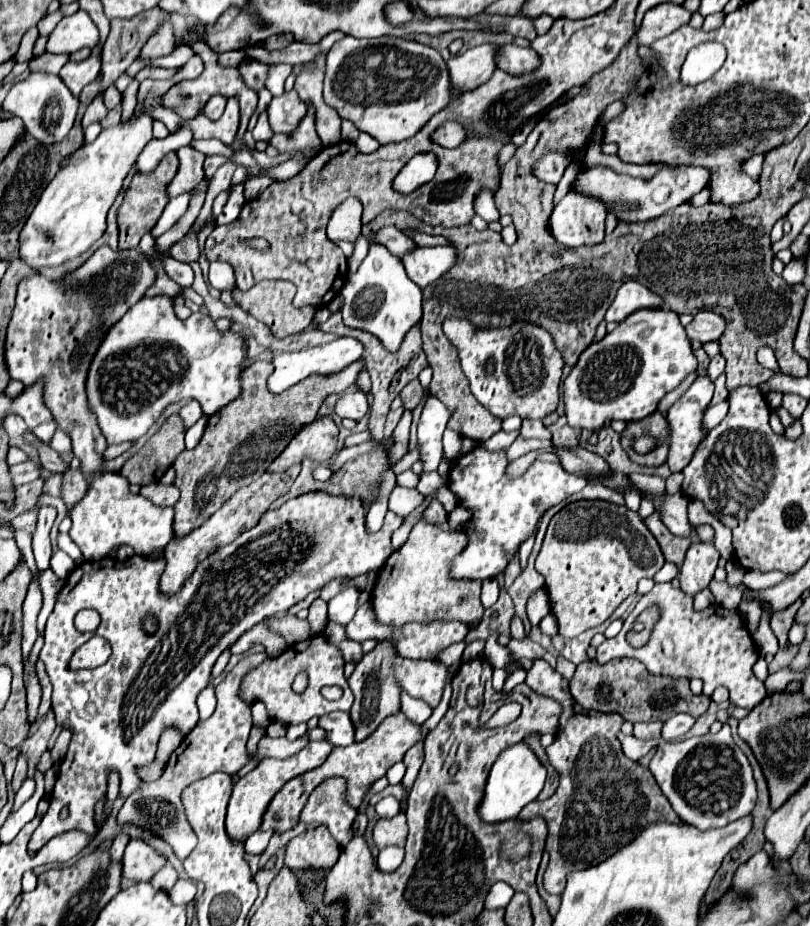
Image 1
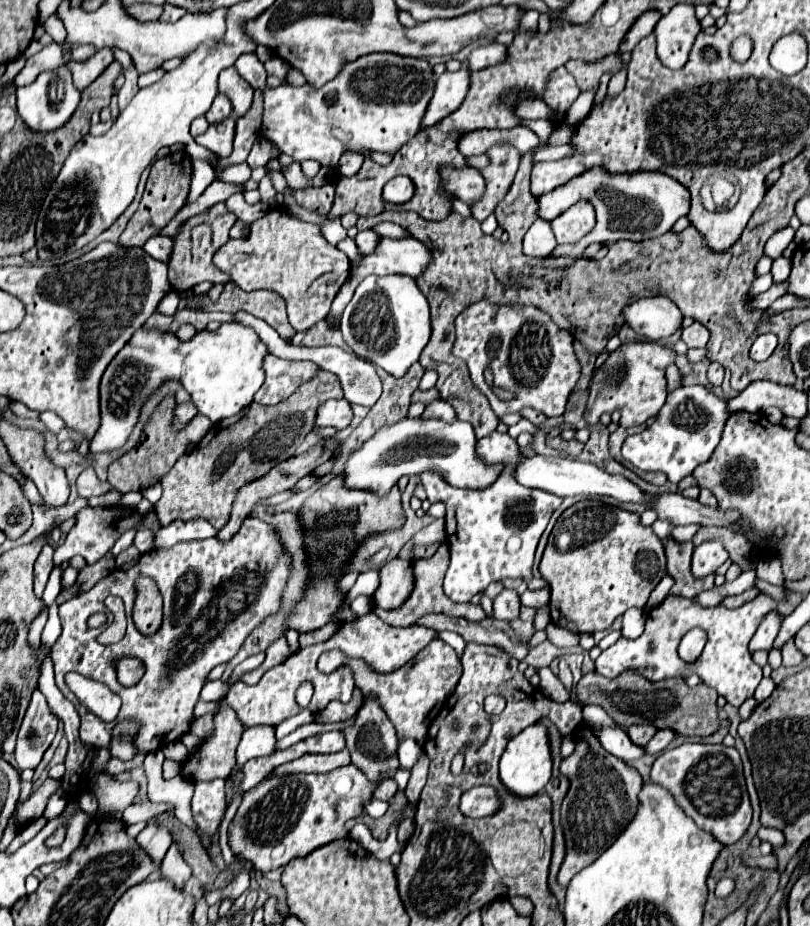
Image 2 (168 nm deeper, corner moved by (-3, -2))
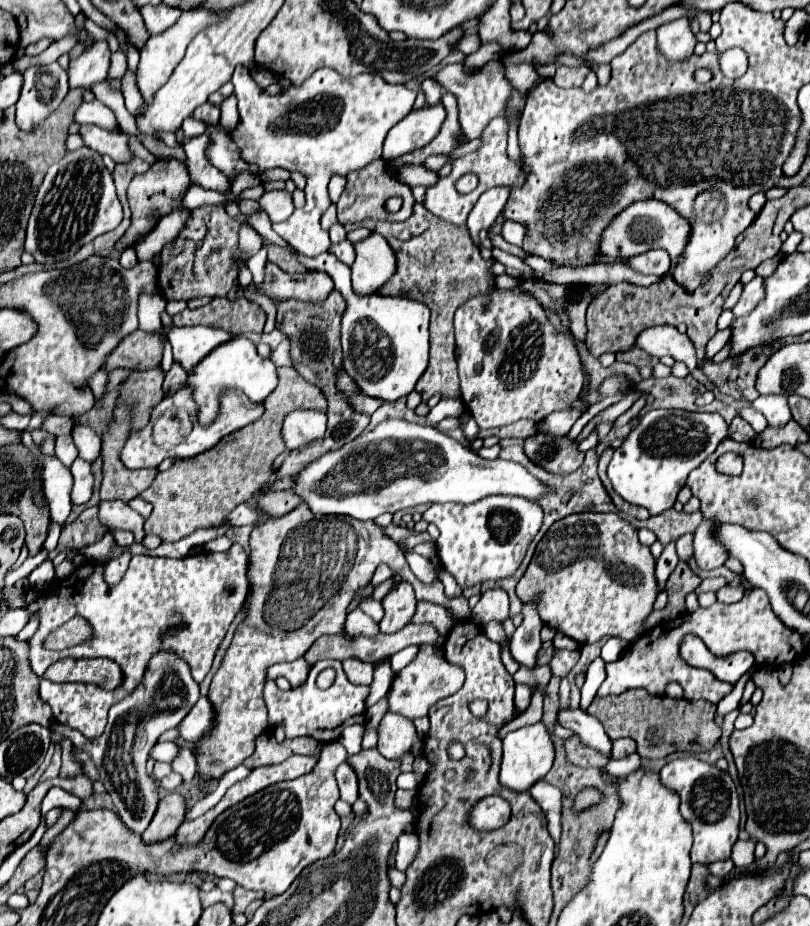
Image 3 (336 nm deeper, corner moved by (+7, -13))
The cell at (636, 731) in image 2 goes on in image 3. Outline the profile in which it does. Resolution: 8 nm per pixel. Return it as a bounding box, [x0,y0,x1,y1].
[611,738,635,758]

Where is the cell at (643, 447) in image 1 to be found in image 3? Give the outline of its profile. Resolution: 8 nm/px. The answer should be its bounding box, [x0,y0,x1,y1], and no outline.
[607,410,727,516]

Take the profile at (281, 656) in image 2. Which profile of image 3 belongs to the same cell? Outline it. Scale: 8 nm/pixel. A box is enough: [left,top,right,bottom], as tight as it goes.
[179,698,213,742]

